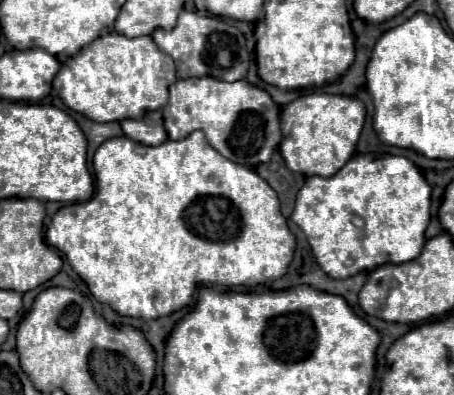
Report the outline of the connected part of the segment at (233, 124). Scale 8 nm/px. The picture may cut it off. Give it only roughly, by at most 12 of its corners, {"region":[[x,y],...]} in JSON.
{"region":[[177,80],[163,106],[231,162],[269,162],[279,106],[247,80]]}

